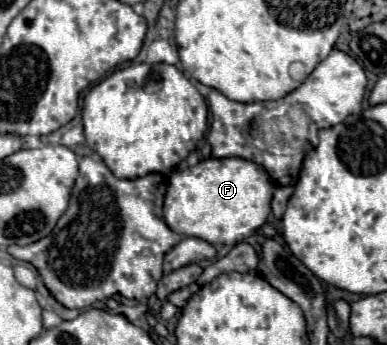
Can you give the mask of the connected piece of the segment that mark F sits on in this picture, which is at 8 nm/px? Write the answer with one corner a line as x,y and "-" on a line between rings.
206,159
194,167
169,175
164,197
164,221
186,237
198,237
212,245
236,245
260,229
270,215
274,185
262,165
246,159

